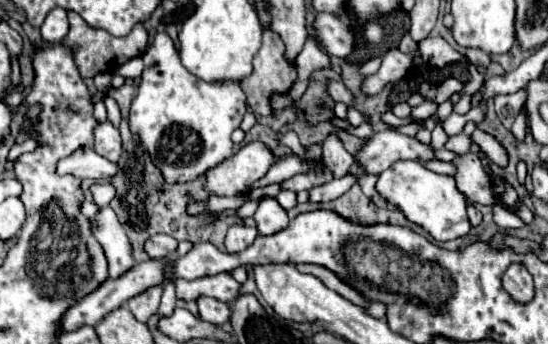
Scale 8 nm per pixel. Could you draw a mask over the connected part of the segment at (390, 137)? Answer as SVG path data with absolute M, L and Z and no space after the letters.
M381 131L381 133L373 133L373 137L357 155L357 161L363 165L365 173L373 173L373 175L383 173L399 159L427 163L435 159L435 149L399 131Z

